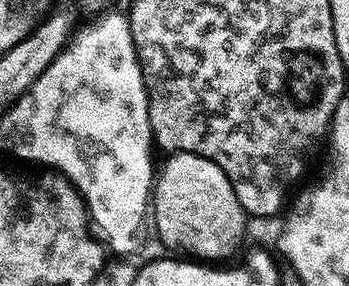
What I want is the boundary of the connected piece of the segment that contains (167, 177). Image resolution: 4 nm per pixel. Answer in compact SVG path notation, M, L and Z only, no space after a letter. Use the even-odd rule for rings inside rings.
M175 152L165 159L157 169L152 193L152 224L154 220L154 228L158 231L163 246L171 248L174 251L171 253L174 254L181 253L178 251L183 248L186 251L183 253L202 262L225 261L222 259L232 255L237 250L238 243L243 243L248 219L248 214L240 206L240 198L236 198L236 190L228 174L224 174L224 170L216 166L216 162L195 152Z

